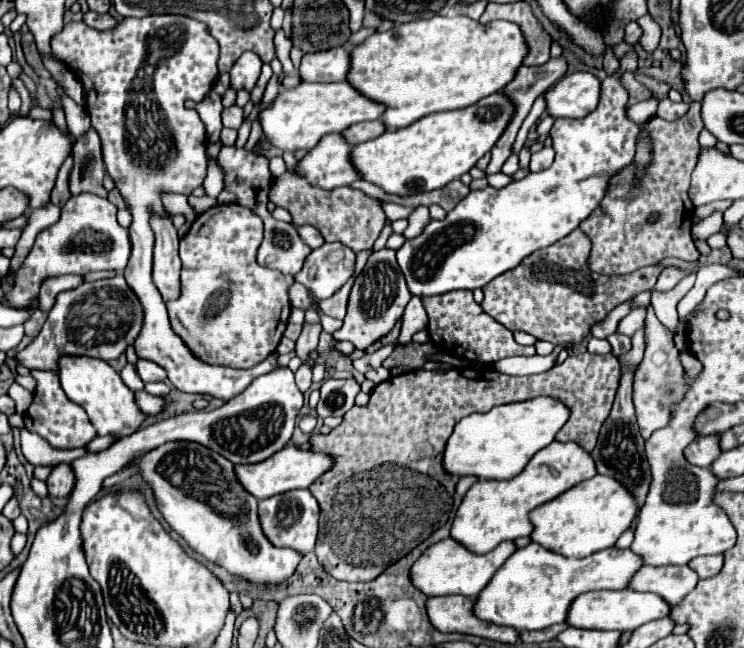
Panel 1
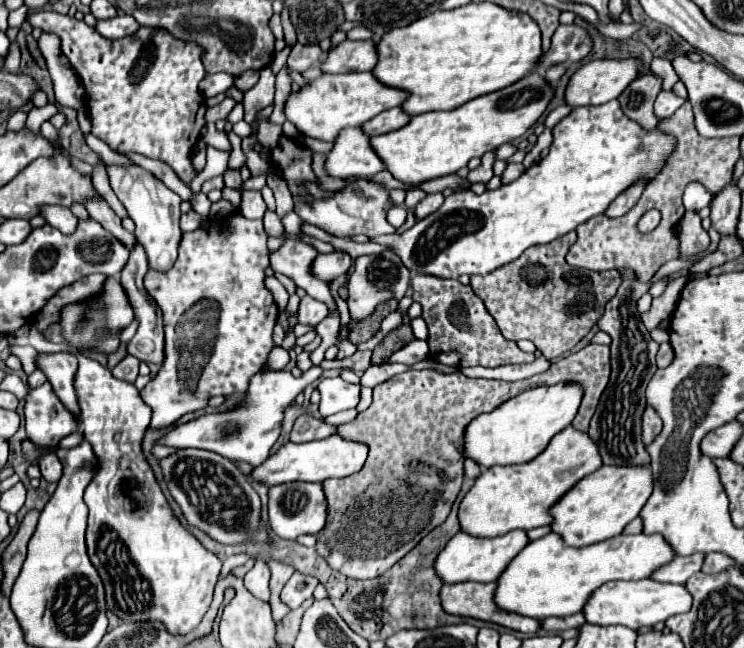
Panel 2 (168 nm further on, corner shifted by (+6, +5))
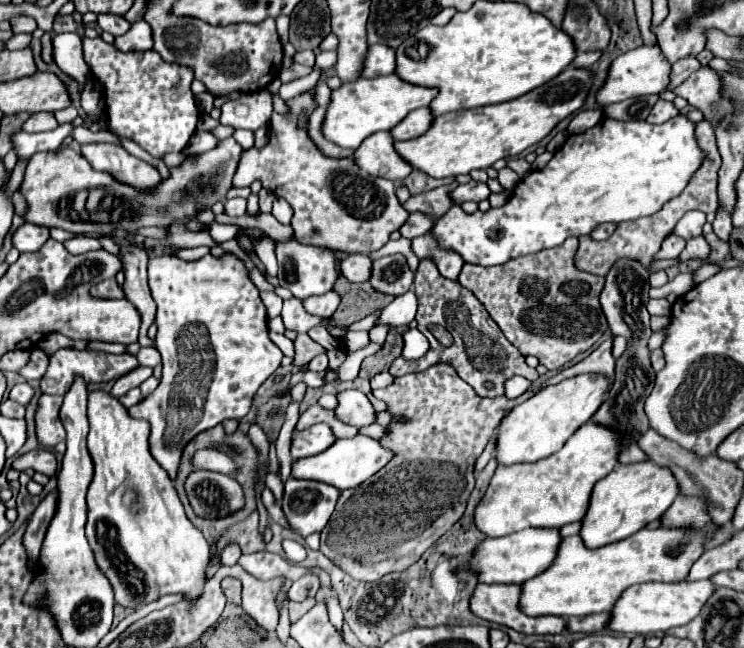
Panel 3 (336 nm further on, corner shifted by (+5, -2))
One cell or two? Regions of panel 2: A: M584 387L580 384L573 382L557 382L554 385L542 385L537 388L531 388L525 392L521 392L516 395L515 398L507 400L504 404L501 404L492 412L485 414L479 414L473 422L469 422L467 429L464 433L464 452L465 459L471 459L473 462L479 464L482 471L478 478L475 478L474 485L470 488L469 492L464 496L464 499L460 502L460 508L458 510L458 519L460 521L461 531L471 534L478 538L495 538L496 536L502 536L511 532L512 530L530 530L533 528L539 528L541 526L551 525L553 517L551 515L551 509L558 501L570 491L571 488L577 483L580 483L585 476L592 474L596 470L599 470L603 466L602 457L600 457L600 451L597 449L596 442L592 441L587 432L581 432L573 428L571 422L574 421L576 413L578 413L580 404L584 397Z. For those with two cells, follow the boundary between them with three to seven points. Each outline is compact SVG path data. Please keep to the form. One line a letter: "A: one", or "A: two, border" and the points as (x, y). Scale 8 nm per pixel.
A: two, border (570, 425), (558, 431), (545, 448), (533, 458), (521, 463), (494, 464), (482, 470)

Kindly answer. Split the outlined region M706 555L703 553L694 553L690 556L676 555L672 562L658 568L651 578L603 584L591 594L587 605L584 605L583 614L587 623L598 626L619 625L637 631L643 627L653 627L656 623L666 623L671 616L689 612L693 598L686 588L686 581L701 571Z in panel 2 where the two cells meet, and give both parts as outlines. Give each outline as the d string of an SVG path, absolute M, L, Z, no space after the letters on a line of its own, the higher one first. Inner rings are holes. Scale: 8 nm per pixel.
M694 553L690 556L676 555L673 557L672 562L658 568L651 578L661 583L686 585L686 581L693 574L701 571L706 555L703 553Z
M653 578L635 581L612 581L603 584L591 594L587 605L584 605L583 614L587 623L598 626L624 626L637 631L643 627L653 627L656 623L665 622L671 616L689 612L691 610L693 598L688 592L686 585L661 583Z

